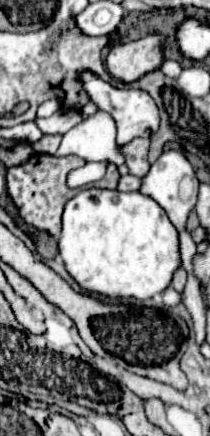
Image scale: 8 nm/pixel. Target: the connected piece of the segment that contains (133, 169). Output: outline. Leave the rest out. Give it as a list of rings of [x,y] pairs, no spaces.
[[[136,138],[124,146],[124,158],[126,158],[126,166],[128,166],[130,174],[140,176],[140,178],[148,174],[148,170],[150,170],[150,164],[146,160],[148,146],[150,146],[148,138]]]

